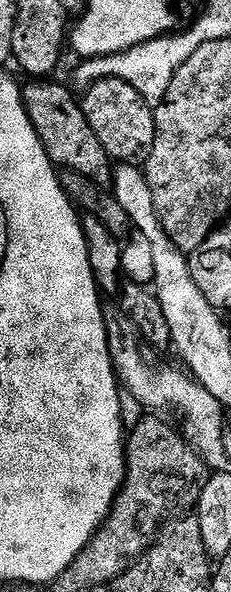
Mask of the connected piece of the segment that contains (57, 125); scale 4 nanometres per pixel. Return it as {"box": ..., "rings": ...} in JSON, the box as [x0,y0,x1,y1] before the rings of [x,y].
{"box":[24,79,111,183],"rings":[[[33,79],[24,86],[25,110],[31,119],[31,127],[35,127],[35,135],[39,135],[39,143],[47,151],[54,166],[62,170],[79,171],[79,175],[87,175],[87,179],[101,183],[110,176],[111,158],[99,143],[95,131],[91,131],[91,123],[87,123],[87,115],[83,115],[80,100],[57,79]]]}

